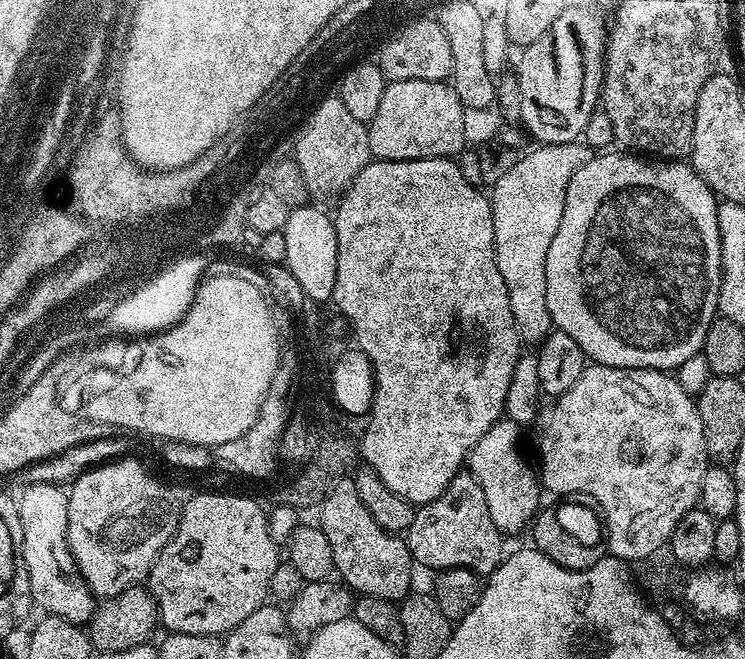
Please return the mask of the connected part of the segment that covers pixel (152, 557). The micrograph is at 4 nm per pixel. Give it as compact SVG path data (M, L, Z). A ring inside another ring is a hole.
M127 458L113 459L80 472L71 481L67 494L68 545L93 596L107 598L139 585L166 546L168 534L172 532L176 522L178 498L169 491L164 492L164 488L160 488L155 480L148 479L148 476Z

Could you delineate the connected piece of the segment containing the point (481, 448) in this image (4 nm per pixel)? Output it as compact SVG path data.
M501 418L497 424L490 426L478 442L474 442L472 451L466 457L467 467L486 494L486 506L490 506L490 518L498 526L501 534L520 532L533 523L533 519L542 508L540 492L542 485L535 467L528 465L524 452L520 449L522 428L507 418Z

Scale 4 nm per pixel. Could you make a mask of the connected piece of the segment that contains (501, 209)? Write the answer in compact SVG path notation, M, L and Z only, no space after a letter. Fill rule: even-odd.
M583 142L540 144L533 152L526 153L517 164L510 165L490 191L498 270L502 270L502 282L506 282L506 290L510 294L510 310L514 314L516 330L525 345L539 345L553 331L550 310L546 306L546 250L550 250L556 223L562 218L566 186L570 178L574 178L574 174L578 174L578 170L592 160L593 155L593 149Z

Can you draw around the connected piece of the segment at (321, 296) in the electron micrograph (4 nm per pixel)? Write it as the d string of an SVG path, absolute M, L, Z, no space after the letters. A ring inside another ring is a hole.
M305 206L293 208L288 215L283 233L286 238L286 258L284 264L291 276L298 280L298 286L309 301L331 301L334 282L338 274L338 238L336 222L320 208Z

